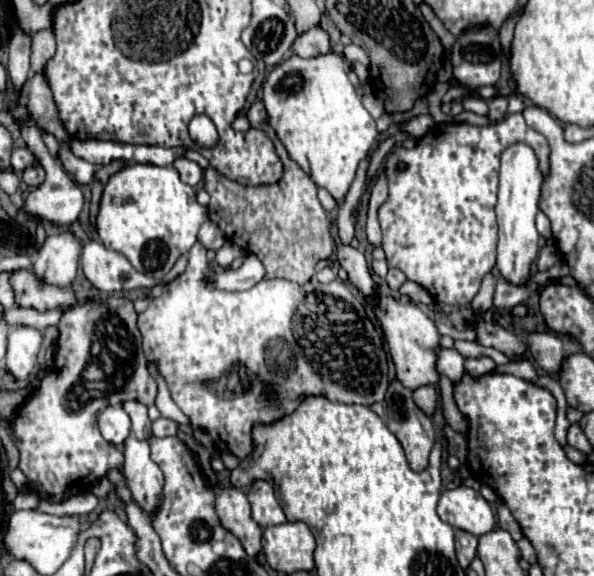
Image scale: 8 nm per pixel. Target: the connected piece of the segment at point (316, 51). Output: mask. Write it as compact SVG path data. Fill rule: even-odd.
M320 25L312 27L310 31L296 37L292 51L298 57L318 57L318 55L324 55L324 53L332 53L330 33Z

